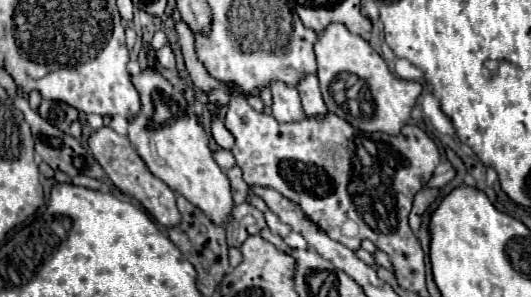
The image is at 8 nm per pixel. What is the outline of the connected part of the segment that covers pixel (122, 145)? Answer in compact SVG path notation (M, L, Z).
M100 127L98 131L92 131L88 135L88 141L86 141L86 149L94 155L94 159L102 165L102 169L108 173L110 181L126 195L134 197L136 201L140 201L140 205L164 227L172 227L172 225L178 225L180 223L180 213L176 209L176 197L174 197L174 191L162 181L162 179L156 179L148 169L146 165L142 165L142 159L140 155L136 153L136 149L132 147L132 143L128 141L128 137L124 135L118 135L114 133L110 127Z

